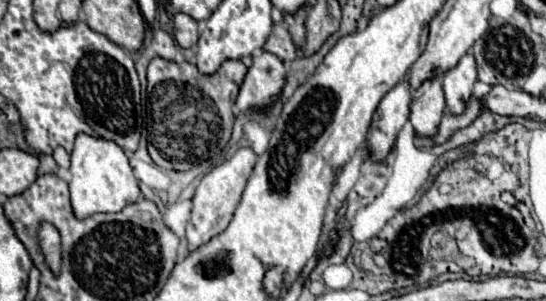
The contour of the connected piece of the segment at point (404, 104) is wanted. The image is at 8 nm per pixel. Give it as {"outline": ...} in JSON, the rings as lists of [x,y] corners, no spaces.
{"outline":[[[402,79],[380,101],[380,105],[374,113],[374,119],[372,119],[368,141],[366,141],[372,159],[380,161],[386,157],[386,153],[390,151],[390,147],[396,141],[398,129],[402,129],[402,125],[408,121],[410,99],[412,99],[410,91],[412,89],[410,89],[408,79]]]}

